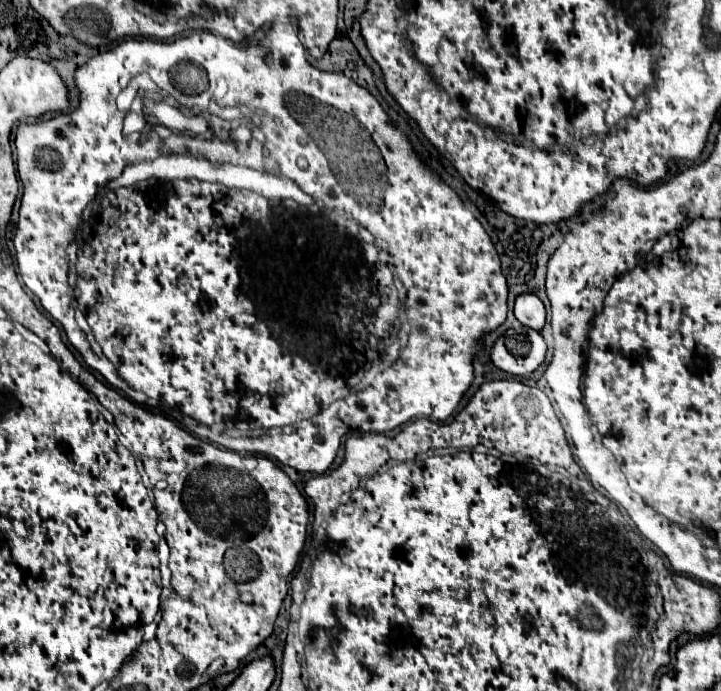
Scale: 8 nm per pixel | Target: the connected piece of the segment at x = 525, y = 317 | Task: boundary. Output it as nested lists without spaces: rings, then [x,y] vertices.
[[[524,293],[524,295],[516,297],[514,315],[522,325],[532,327],[536,331],[540,331],[544,327],[544,319],[546,319],[544,305],[534,293]]]

